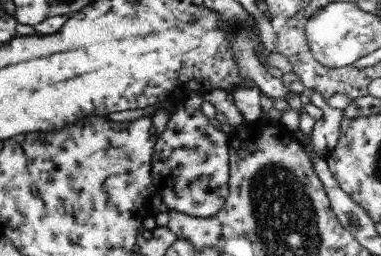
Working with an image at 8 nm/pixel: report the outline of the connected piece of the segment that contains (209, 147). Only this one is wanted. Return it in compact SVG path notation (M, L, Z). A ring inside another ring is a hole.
M192 93L171 109L165 129L158 134L151 154L151 180L153 192L161 197L167 210L175 210L189 216L207 218L215 216L223 208L230 193L229 129L217 129L202 111L202 94Z

